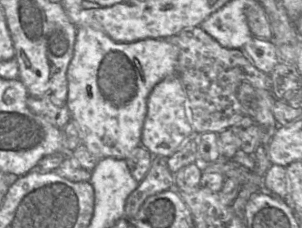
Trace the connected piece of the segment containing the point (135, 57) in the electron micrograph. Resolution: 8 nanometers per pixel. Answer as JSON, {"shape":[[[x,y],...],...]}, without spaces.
{"shape":[[[92,27],[77,29],[74,54],[67,69],[67,107],[88,150],[100,160],[106,157],[126,160],[141,145],[147,114],[147,99],[152,89],[165,78],[176,74],[179,48],[166,39],[117,42]]]}

